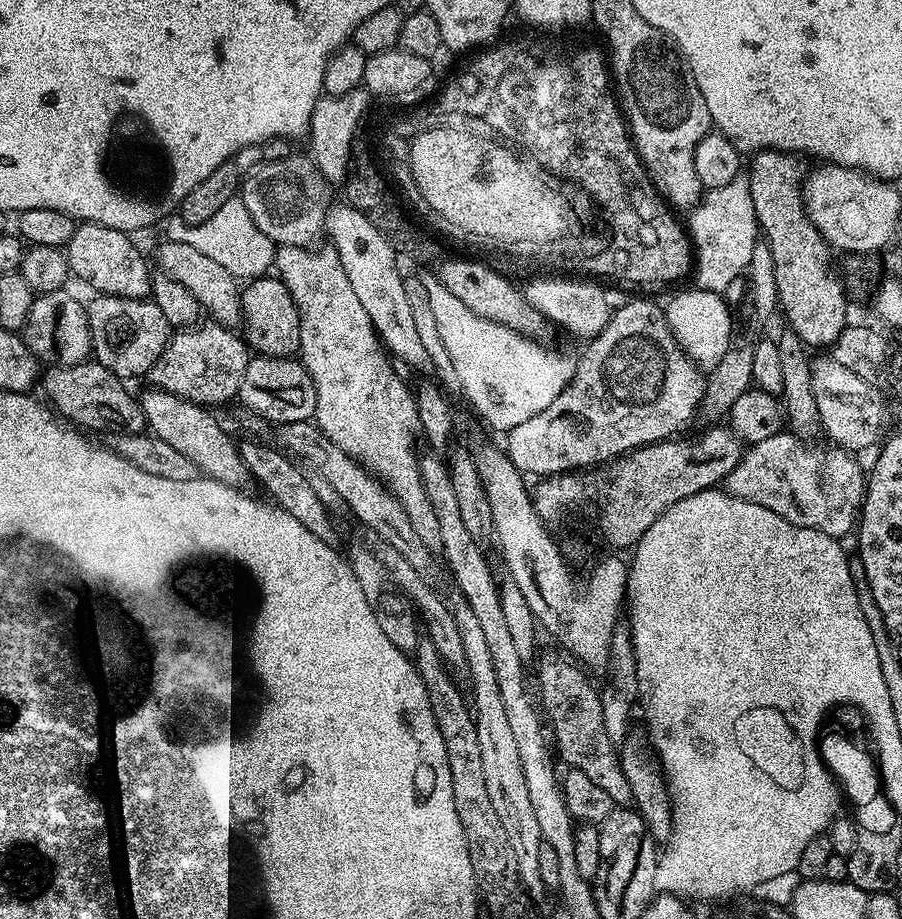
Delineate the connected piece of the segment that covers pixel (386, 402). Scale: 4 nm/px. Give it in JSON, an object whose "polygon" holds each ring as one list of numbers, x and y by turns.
{"polygon":[[280,246,277,247,276,249,276,256,275,256,275,263,274,263,274,268,275,271,278,273,278,279,287,286,287,288,290,290,290,294,294,298,294,302,298,306,298,314,300,315,300,350,298,353,298,359,301,364,304,365,304,369,308,371,310,374,310,378,314,382,314,390,316,391,316,414,314,417,314,423,317,428,320,428,324,432,324,436,326,438,330,438,330,442,334,442,334,446,338,446,338,450,342,450,344,453,346,453,350,458,354,458,357,462,357,464,362,464,364,465,365,468,368,469,369,472,372,473,373,476,376,477,377,480,380,481,381,484,384,485,385,488,388,489,388,491,392,492,393,495,395,495,398,498,398,502,402,502,402,506,406,510,406,514,410,518,410,522,414,526,414,530,418,530,418,534,422,539,424,539,425,542,432,542,437,539,438,536,438,531,436,529,436,518,434,514,434,510,432,509,432,506,430,504,430,498,426,494,426,490,424,489,424,482,422,478,420,477,420,456,418,455,418,451,416,452,416,436,418,440,418,433,420,432,420,423,418,422,418,406,416,405,416,398,413,392,413,389,410,387,408,388,408,384,406,381,403,380,402,377,399,376,398,373,396,373,396,368,397,365,393,363,393,361,390,359,389,353,386,351,385,347,383,344,380,342,380,335,376,333,374,330,374,326,370,322,370,314,366,314,366,309,362,306,362,302,358,302,357,296,354,294,353,288,350,286,350,278,346,278,346,270,342,270,342,262,338,258,338,254,336,253,335,250,331,248,331,246,324,246,324,248,320,247,312,247,309,246,307,248,299,248,298,246]]}

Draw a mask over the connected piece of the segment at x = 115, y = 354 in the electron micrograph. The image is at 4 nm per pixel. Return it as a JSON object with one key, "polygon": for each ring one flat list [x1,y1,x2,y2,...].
{"polygon":[[99,294,87,301,88,325,92,335,92,356,96,363,106,366,114,375,125,382,132,382,135,376,147,377,148,371,162,358,173,327,166,322,162,310,158,310,151,298,135,300,121,296,102,296]]}

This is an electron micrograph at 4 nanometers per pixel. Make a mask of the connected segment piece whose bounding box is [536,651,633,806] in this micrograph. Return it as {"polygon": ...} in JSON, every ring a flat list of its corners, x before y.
{"polygon":[[543,651,537,659,536,667,538,666,540,688,539,692,537,686,538,700,548,721,557,755,562,762,566,762,567,767,582,770,588,778,593,779,605,790,606,794,610,794,613,805,631,805,633,794,620,763,618,748,606,733,603,697,588,680,588,674,577,663,570,661,559,651,556,652]]}

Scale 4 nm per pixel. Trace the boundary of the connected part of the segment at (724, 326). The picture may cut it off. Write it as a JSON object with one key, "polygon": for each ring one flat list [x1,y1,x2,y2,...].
{"polygon":[[690,286,685,292,680,292,669,304,663,305,664,317,672,331,672,337,680,349,688,353,693,362,701,369,709,370,715,367,734,343,732,334,733,309,718,292]]}

